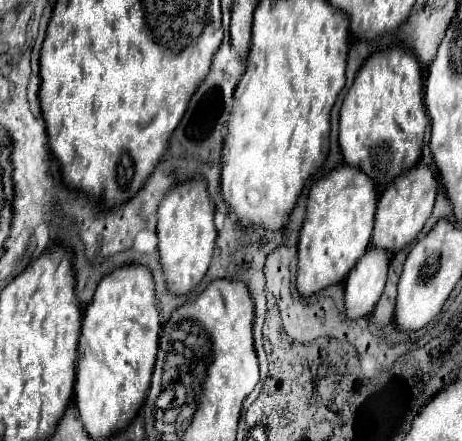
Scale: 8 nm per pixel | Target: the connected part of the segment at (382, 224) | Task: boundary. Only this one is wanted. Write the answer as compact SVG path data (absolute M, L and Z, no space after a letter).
M418 164L412 170L396 176L378 200L372 244L376 248L384 248L390 254L394 254L394 252L402 250L406 244L410 244L418 236L418 232L426 224L426 220L430 218L436 190L438 190L438 180L436 180L436 172L430 166Z

